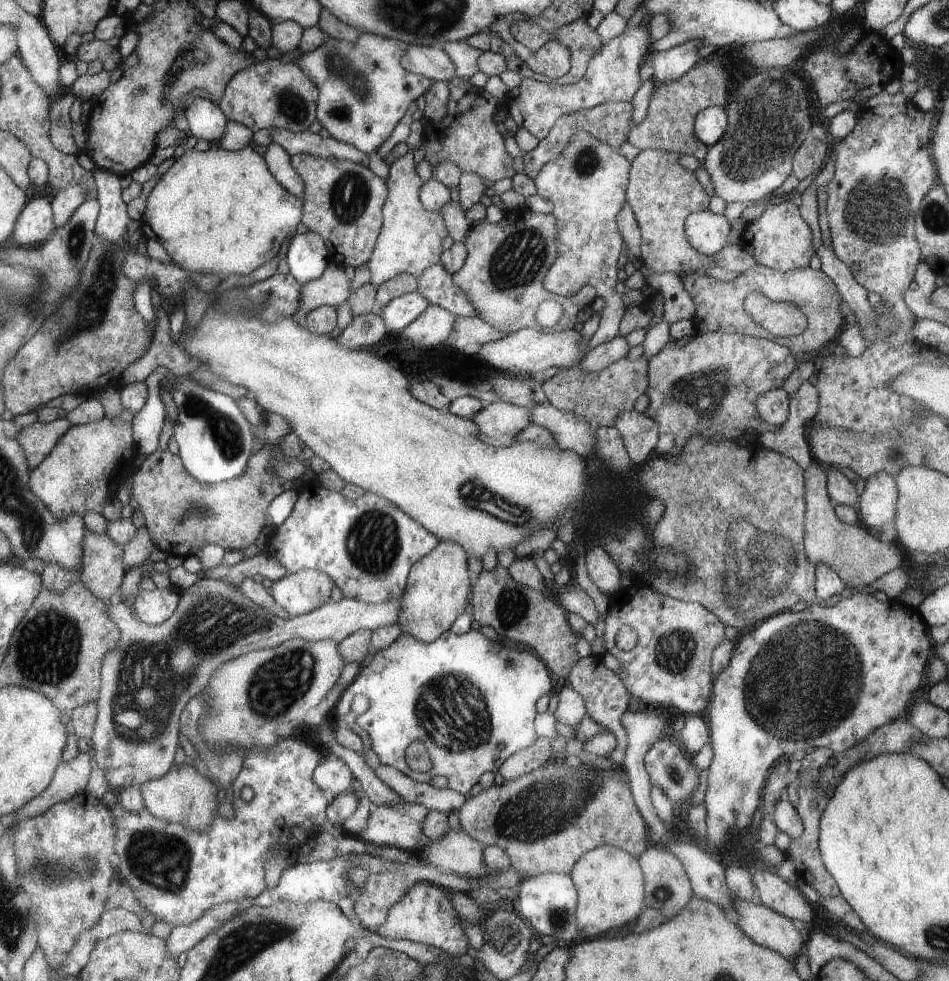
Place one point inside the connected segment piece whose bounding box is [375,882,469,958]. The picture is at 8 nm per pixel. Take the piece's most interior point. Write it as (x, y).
(424, 915)

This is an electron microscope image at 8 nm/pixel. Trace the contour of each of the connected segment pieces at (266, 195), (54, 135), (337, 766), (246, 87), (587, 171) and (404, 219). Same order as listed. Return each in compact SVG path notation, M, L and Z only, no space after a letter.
M211 144L207 152L197 152L189 146L189 150L181 154L173 166L163 172L163 176L159 176L147 194L145 210L139 222L145 234L161 244L175 266L183 268L185 272L197 272L201 276L215 274L225 278L229 274L247 276L265 262L271 262L295 236L295 226L299 220L301 198L289 194L273 180L263 158L255 150L245 146L235 152L227 152L225 148Z
M69 90L51 102L51 144L63 152L65 156L79 156L79 148L75 144L75 138L71 136L71 118L69 108L77 100Z
M323 758L323 762L313 774L315 786L319 790L329 790L333 796L351 790L353 778L355 776L351 776L351 768L347 768L347 764L343 764L343 760L339 758Z
M263 60L253 62L247 66L247 70L239 70L235 78L231 78L231 84L227 90L223 90L223 98L219 102L219 108L223 110L223 116L227 120L233 120L241 126L245 126L251 134L259 130L287 130L293 134L307 132L307 126L315 120L315 100L317 98L315 84L295 66L285 64L281 60Z
M575 130L563 150L543 164L533 178L537 196L551 202L553 218L559 228L557 256L543 278L543 288L551 294L569 298L577 294L581 286L591 286L597 298L603 300L599 326L587 344L589 350L619 336L619 324L625 310L625 296L615 292L619 272L617 260L623 250L615 216L625 204L629 168L631 164L611 146L595 140L583 130Z
M409 150L389 166L385 184L389 194L387 202L383 202L383 228L375 252L371 254L371 262L367 262L367 268L371 270L371 286L375 288L399 274L411 274L415 280L419 280L425 268L439 264L443 252L441 240L449 236L439 212L429 212L419 202L421 180L415 174L413 150Z

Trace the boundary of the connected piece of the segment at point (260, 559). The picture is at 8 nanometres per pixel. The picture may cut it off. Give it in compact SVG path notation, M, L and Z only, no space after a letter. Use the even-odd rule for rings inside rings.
M261 552L253 558L245 558L235 566L211 566L207 572L199 572L199 578L209 578L209 580L219 580L225 584L231 584L233 588L239 588L239 584L245 578L253 578L255 574L259 574L267 584L273 584L281 578L287 576L285 568L271 558L269 554Z

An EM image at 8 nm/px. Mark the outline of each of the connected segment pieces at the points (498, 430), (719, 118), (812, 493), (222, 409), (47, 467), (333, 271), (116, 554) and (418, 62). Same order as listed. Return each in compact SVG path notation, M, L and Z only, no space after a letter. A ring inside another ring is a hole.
M493 402L475 414L475 426L479 428L479 440L491 448L509 448L515 444L515 434L529 426L531 418L525 408Z
M719 106L705 108L695 116L695 126L693 126L695 138L699 138L699 142L705 144L707 148L719 142L719 138L723 138L725 128L727 128L727 114Z
M811 462L807 468L803 468L803 500L805 500L805 522L803 522L803 548L805 558L815 566L825 564L829 566L837 578L845 586L855 588L867 588L871 582L875 582L879 576L903 568L905 552L893 542L885 544L875 540L871 534L867 534L867 528L863 524L847 526L835 518L835 504L831 504L827 488L825 488L827 476L823 474L819 462Z
M189 376L177 378L171 400L177 406L177 418L173 426L173 440L177 442L177 456L183 462L185 472L199 480L199 484L219 484L239 478L251 460L251 450L257 442L251 434L251 424L239 410L239 404L219 392L199 386Z
M121 410L117 418L101 418L83 426L71 426L47 460L41 462L37 468L31 470L31 492L47 504L49 512L55 518L67 518L67 514L87 514L97 512L101 514L107 500L115 500L117 486L123 480L135 474L135 446L131 436L131 420L135 412Z
M329 264L323 272L323 278L315 278L311 282L301 284L301 306L299 314L307 316L311 310L321 306L341 308L349 296L349 280L345 278L345 270Z
M87 530L87 538L83 538L83 566L79 582L87 584L91 594L99 600L115 600L125 574L127 566L123 564L123 548L105 534L93 534Z
M407 44L403 50L403 60L401 66L409 74L421 74L423 78L431 82L453 82L457 78L455 64L447 56L447 52L429 48L429 46L415 46Z

